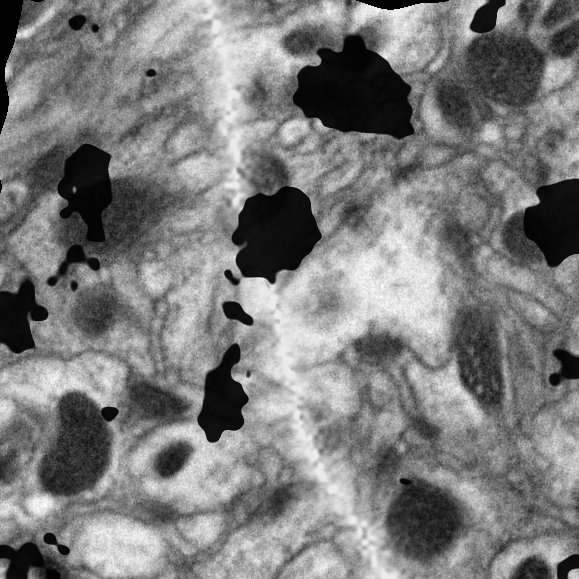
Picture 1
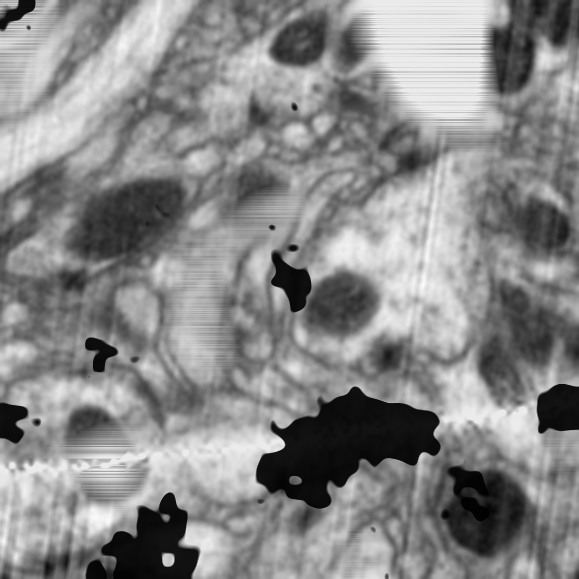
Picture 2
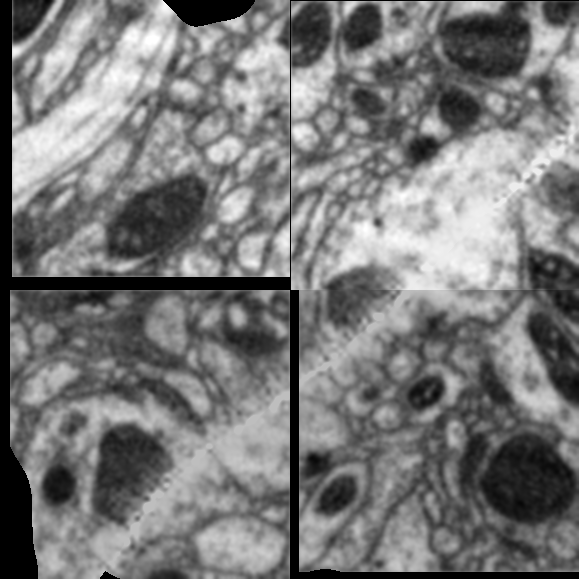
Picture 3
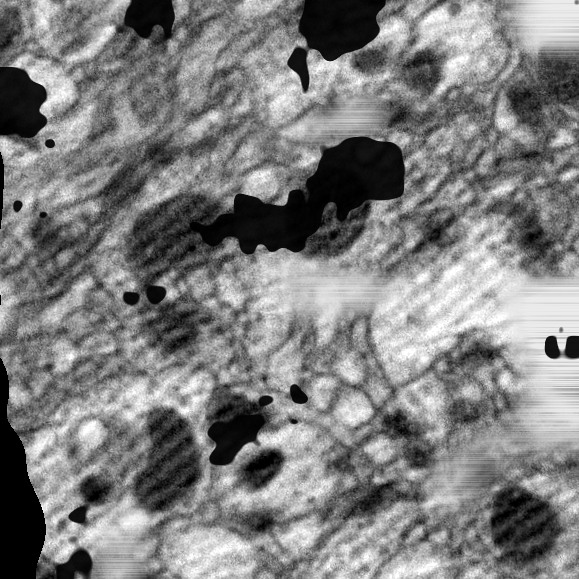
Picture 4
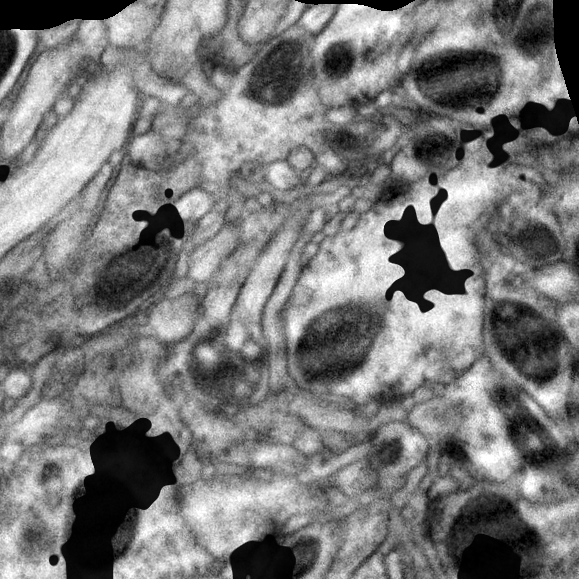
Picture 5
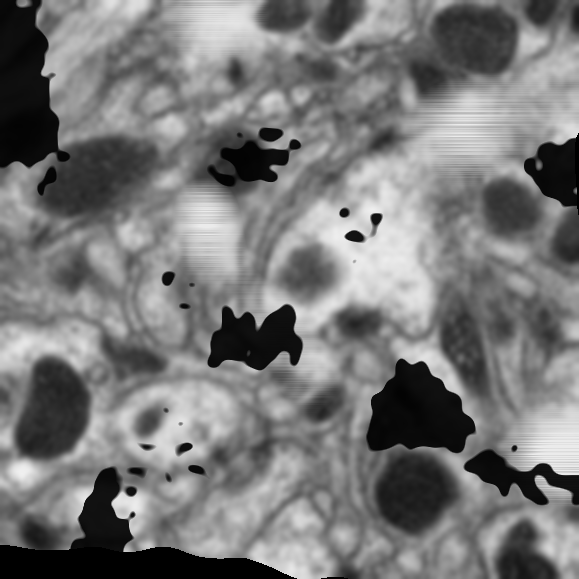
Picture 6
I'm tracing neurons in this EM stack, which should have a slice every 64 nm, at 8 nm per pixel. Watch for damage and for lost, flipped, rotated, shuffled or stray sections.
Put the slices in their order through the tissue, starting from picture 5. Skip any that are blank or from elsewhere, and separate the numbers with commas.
5, 3, 2, 6, 1, 4

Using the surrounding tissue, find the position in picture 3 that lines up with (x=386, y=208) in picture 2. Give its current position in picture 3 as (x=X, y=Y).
(x=395, y=201)

